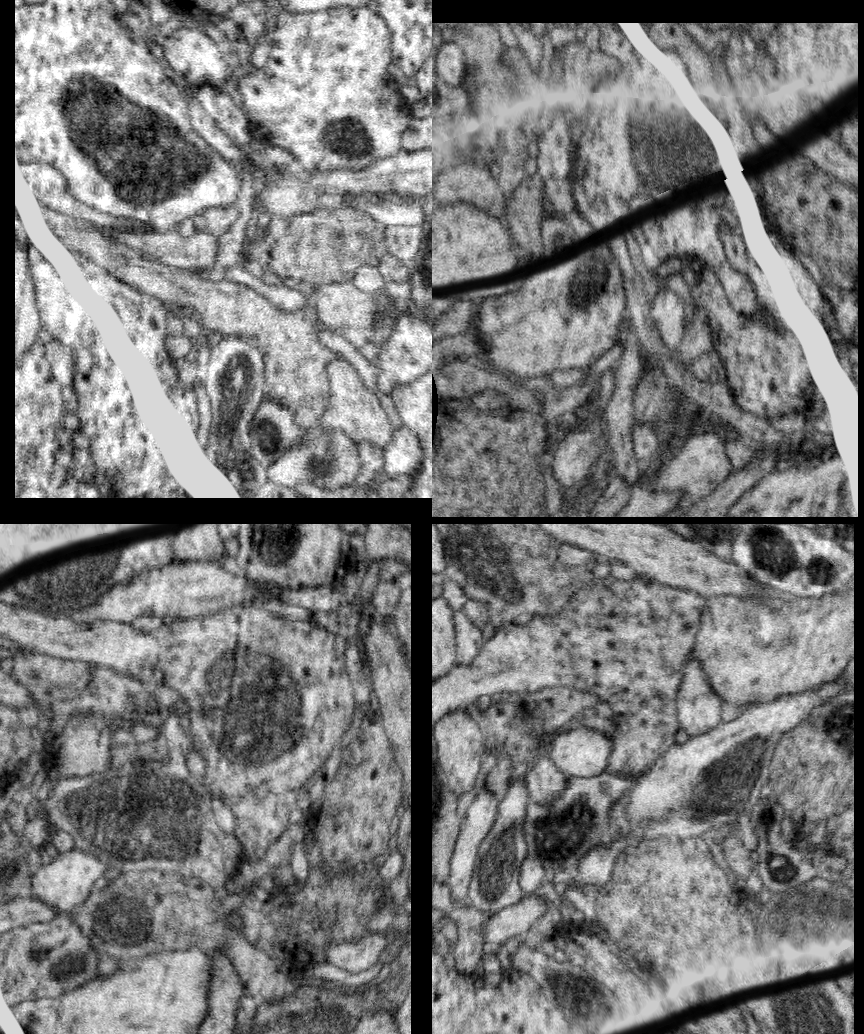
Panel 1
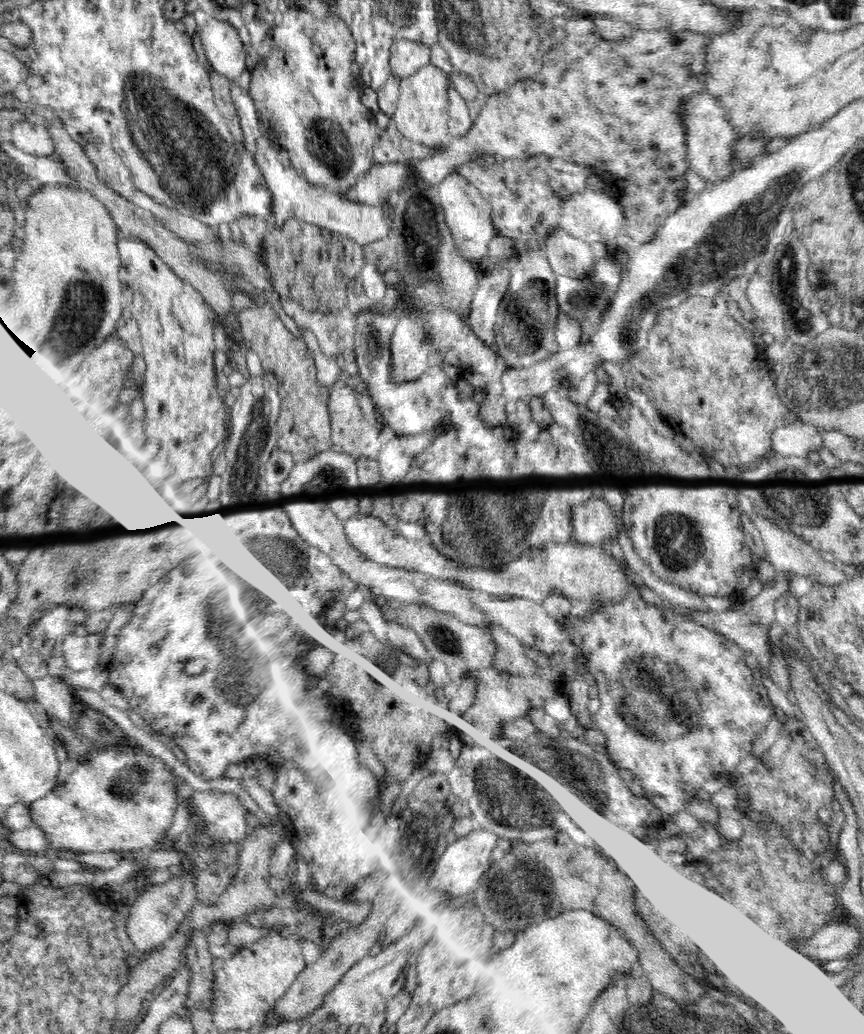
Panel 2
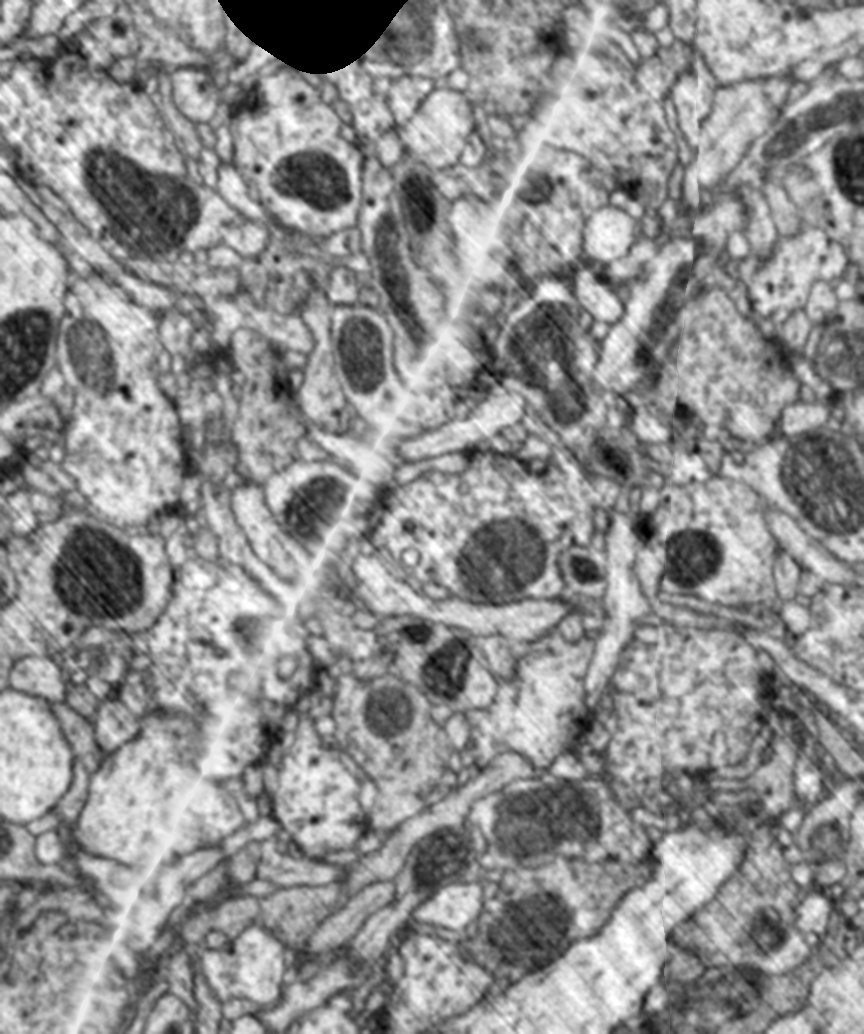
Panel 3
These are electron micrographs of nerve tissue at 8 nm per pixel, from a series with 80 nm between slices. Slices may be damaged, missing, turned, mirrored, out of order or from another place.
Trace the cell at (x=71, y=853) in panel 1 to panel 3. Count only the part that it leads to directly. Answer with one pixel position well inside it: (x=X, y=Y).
(x=453, y=908)

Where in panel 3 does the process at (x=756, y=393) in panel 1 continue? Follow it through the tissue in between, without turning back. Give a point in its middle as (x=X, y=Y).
(x=317, y=803)

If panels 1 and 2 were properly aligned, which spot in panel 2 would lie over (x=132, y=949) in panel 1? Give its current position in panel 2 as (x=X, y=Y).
(x=532, y=917)

